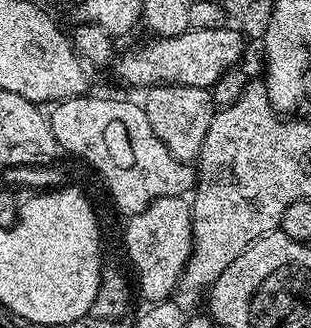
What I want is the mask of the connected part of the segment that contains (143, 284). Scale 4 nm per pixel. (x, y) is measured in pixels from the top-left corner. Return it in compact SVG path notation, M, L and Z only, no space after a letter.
M186 196L162 197L157 199L145 211L130 214L126 218L127 230L123 233L123 245L127 248L127 257L139 276L137 293L147 303L166 301L176 292L179 278L193 247L193 219L191 202Z

